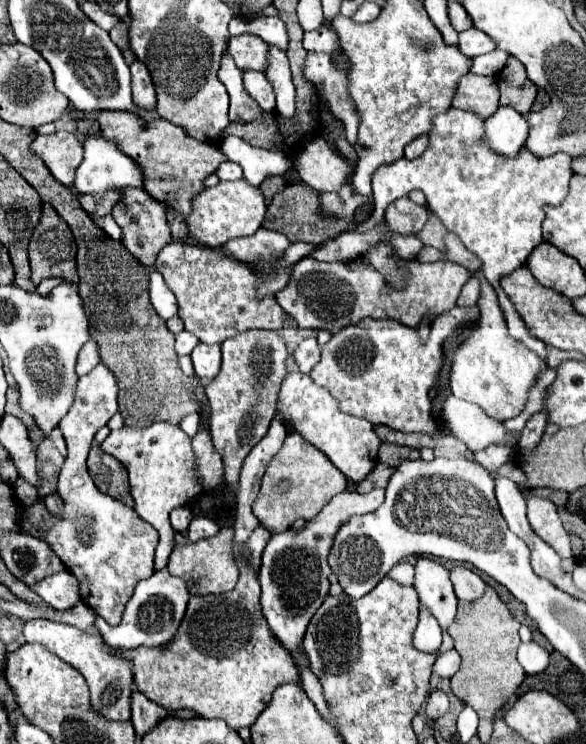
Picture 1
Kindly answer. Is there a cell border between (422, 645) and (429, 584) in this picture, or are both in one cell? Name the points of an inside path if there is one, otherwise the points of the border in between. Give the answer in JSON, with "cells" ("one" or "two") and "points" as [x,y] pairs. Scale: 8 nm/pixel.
{"cells":"two","points":[[421,607],[424,607],[426,610],[428,610],[429,613],[433,614],[433,617],[438,621],[438,624],[441,626],[442,632]]}

